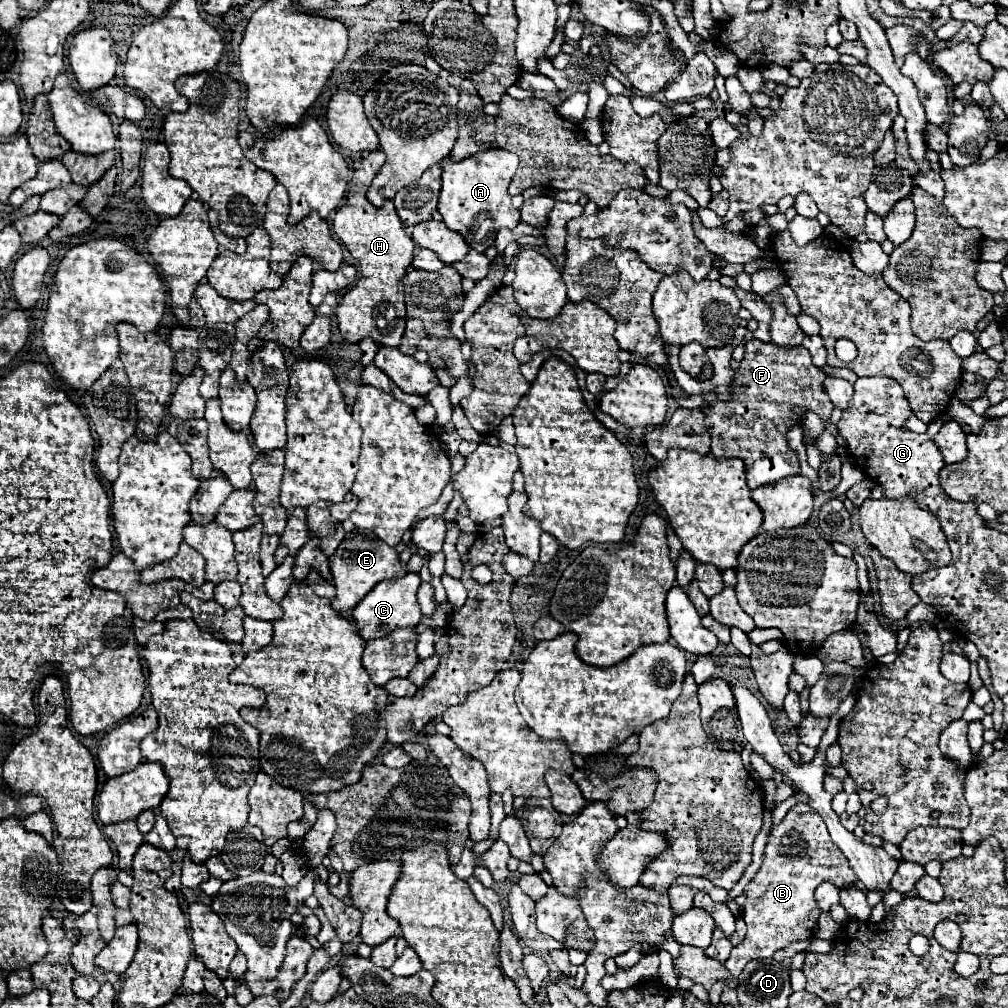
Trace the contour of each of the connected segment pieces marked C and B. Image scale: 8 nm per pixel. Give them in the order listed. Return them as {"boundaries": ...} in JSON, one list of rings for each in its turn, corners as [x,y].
{"boundaries":[[[[407,573],[403,577],[377,583],[377,587],[373,587],[373,591],[369,591],[369,595],[353,609],[353,621],[357,625],[359,635],[365,641],[369,641],[369,639],[391,635],[395,629],[415,627],[421,621],[421,607],[417,601],[419,583],[421,579],[417,573]]],[[[797,803],[787,811],[785,819],[773,827],[765,847],[763,865],[745,887],[747,903],[743,905],[741,917],[747,923],[747,935],[733,947],[731,957],[725,961],[725,967],[733,975],[733,979],[727,981],[729,987],[737,987],[737,977],[751,959],[769,959],[775,951],[813,935],[821,915],[813,893],[825,881],[841,889],[859,883],[845,855],[841,855],[841,849],[831,841],[821,815],[817,815],[809,803]]]]}

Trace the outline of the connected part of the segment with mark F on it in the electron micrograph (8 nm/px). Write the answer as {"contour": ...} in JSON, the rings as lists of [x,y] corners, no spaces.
{"contour":[[[751,339],[739,369],[733,373],[731,399],[721,401],[715,391],[703,393],[709,401],[701,411],[705,413],[705,425],[711,435],[711,455],[741,457],[751,489],[799,475],[799,457],[789,447],[787,431],[799,425],[801,415],[807,411],[817,413],[823,423],[831,419],[833,403],[829,403],[829,395],[821,387],[825,375],[821,367],[811,363],[811,353],[805,347],[777,347],[775,343]]]}

